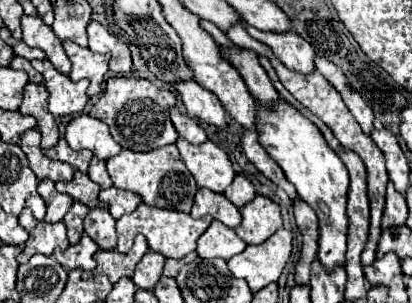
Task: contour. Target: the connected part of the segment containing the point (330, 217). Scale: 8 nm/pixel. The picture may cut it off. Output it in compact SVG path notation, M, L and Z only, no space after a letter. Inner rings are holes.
M258 103L258 137L266 153L282 167L286 179L296 187L302 201L306 201L320 219L320 249L318 257L326 271L344 267L346 263L346 193L350 189L350 177L346 165L340 157L328 147L326 139L318 127L298 113L292 105L282 103L272 109L264 109Z

